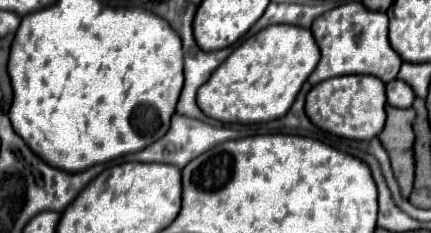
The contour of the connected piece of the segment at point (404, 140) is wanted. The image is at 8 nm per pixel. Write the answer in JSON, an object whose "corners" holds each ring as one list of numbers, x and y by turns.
{"corners":[[387,105,387,123,385,129,379,133,379,139,391,157,393,173,399,181,403,197,411,195,415,181,413,121,415,121,413,109,393,109,391,105]]}

